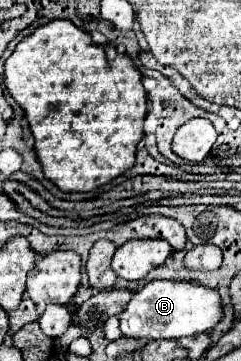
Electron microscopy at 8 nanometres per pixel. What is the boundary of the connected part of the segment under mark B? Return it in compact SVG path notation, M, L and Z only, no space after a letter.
M149 281L143 289L135 291L131 301L119 315L121 333L139 339L179 339L195 333L211 331L221 319L221 297L203 285L185 281Z

